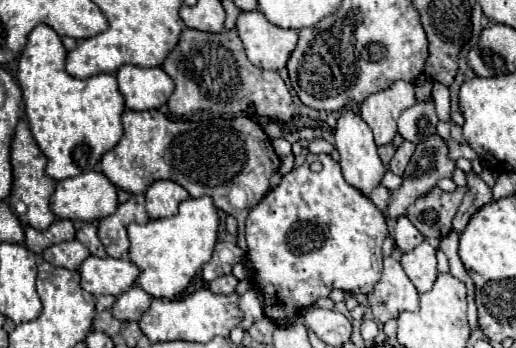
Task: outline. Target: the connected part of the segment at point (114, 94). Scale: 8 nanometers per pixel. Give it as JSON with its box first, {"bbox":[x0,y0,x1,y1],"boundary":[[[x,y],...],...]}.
{"bbox":[18,24,124,180],"boundary":[[[38,24],[30,34],[18,60],[18,84],[26,104],[26,116],[34,140],[48,158],[46,174],[66,180],[98,166],[100,156],[122,138],[120,116],[124,98],[112,74],[98,74],[86,80],[72,78],[64,70],[66,50],[60,36],[46,24]]]}

